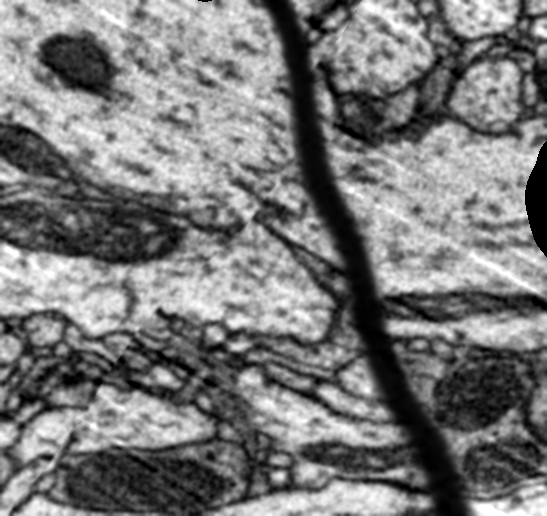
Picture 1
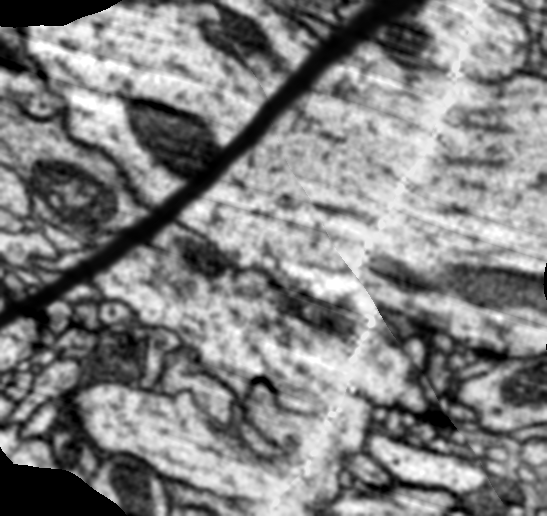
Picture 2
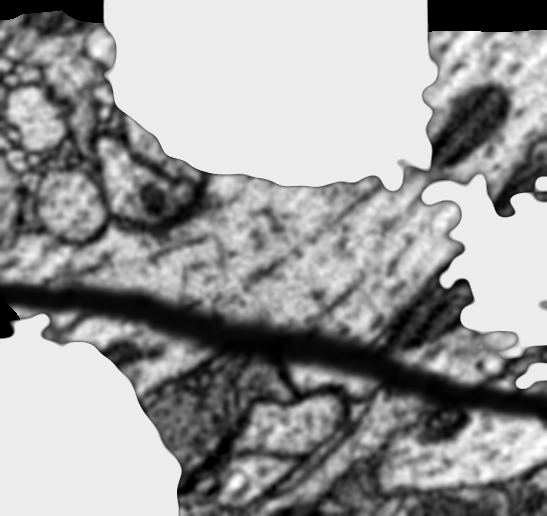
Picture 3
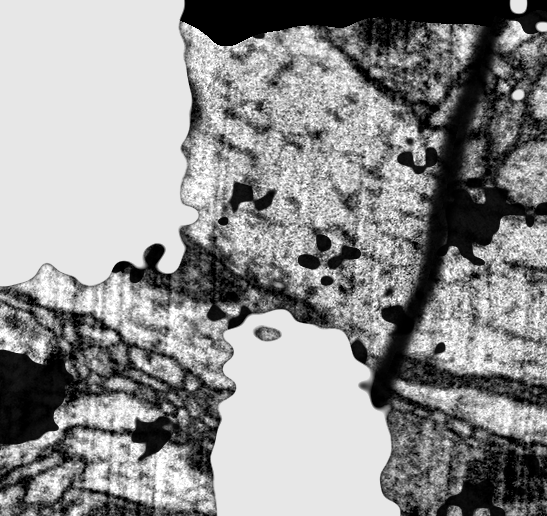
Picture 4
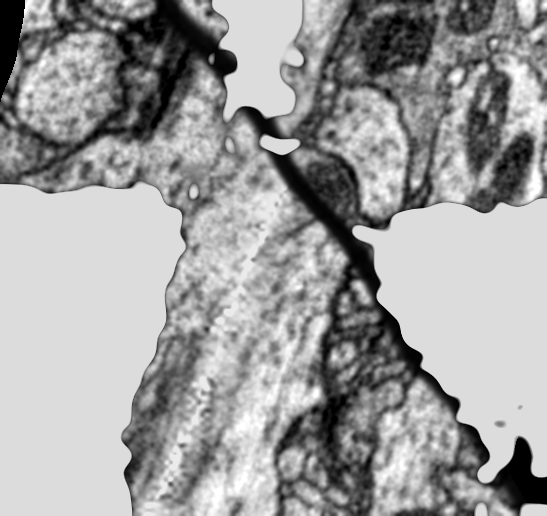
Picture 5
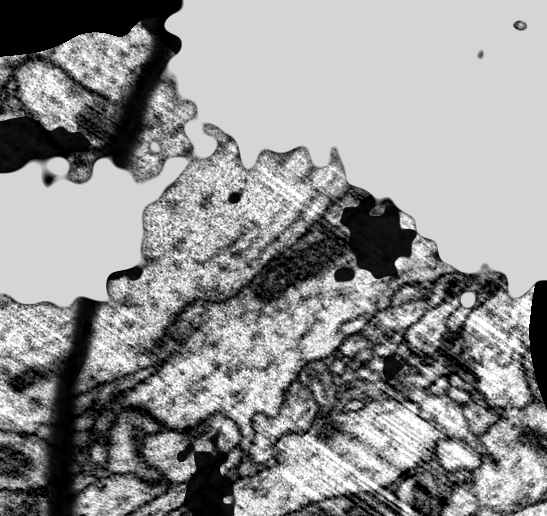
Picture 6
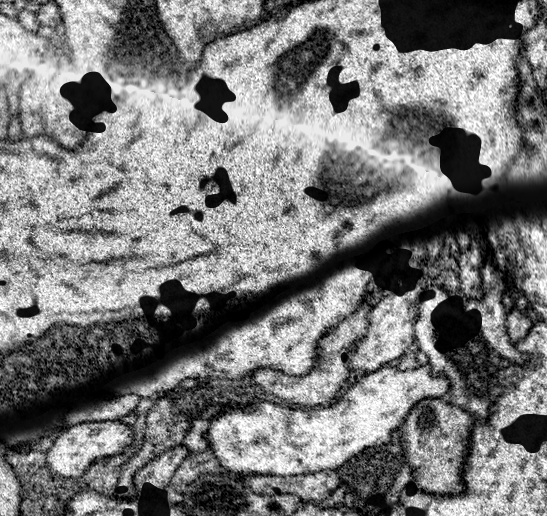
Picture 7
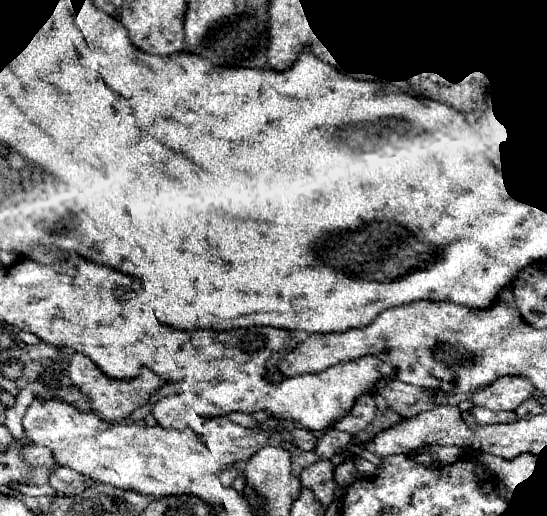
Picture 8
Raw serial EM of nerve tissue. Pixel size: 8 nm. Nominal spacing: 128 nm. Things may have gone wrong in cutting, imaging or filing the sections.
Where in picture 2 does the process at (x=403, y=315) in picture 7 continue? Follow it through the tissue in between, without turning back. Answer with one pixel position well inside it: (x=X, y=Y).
(x=211, y=395)

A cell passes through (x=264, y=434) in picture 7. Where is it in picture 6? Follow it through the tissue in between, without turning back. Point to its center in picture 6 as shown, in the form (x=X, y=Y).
(x=361, y=451)

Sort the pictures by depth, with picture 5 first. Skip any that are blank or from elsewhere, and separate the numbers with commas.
5, 1, 4, 3, 6, 2, 8, 7

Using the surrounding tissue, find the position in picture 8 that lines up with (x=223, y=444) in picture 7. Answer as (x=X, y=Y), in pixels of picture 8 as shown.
(x=10, y=406)

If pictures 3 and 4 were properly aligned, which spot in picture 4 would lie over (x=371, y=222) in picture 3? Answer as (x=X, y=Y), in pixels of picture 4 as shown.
(x=280, y=197)

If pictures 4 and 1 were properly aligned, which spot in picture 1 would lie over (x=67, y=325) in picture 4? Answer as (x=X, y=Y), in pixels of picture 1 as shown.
(x=25, y=318)

